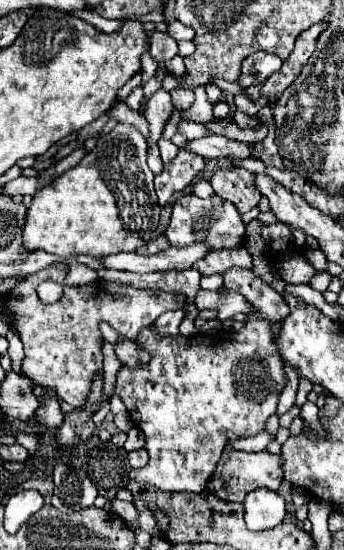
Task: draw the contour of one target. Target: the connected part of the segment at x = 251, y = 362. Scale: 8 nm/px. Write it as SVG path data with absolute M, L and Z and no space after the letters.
M235 266L235 268L227 270L227 272L223 274L223 278L225 278L225 286L227 286L227 288L237 290L239 294L243 294L243 296L247 298L247 302L253 306L251 316L247 316L245 326L243 326L239 332L231 332L231 334L229 334L229 340L225 340L225 330L215 330L215 332L211 332L211 334L195 334L195 336L163 336L163 338L159 338L159 332L157 332L155 328L147 326L147 328L141 330L141 334L137 336L135 342L139 344L139 348L143 348L143 350L147 350L147 352L151 354L151 360L149 360L145 366L139 366L139 368L122 366L119 372L117 372L115 394L117 394L117 396L123 400L123 404L127 406L133 424L145 434L145 438L147 438L145 448L147 448L149 458L151 458L149 464L147 464L145 468L129 470L129 480L145 482L145 484L151 484L151 486L155 486L155 488L159 488L159 490L201 492L201 490L207 486L207 478L211 478L211 474L213 474L213 470L215 470L215 464L219 462L223 450L225 446L227 446L225 430L231 430L231 432L235 432L235 434L239 434L239 436L243 436L243 438L247 438L247 436L257 436L257 434L263 430L267 418L273 416L275 410L277 410L277 402L279 402L279 396L281 396L281 392L283 392L283 388L285 388L287 374L285 374L285 370L283 370L281 354L279 354L279 350L277 350L277 346L275 346L275 342L273 342L273 326L275 326L277 322L283 322L283 320L289 316L289 306L287 306L287 302L283 300L283 296L281 296L271 284L267 284L263 278L259 278L253 270L245 270L245 268L237 268L237 266Z

